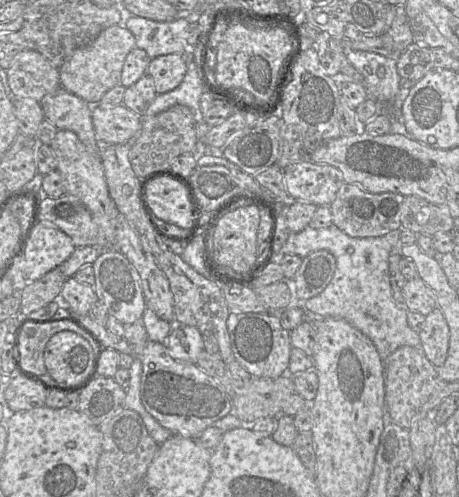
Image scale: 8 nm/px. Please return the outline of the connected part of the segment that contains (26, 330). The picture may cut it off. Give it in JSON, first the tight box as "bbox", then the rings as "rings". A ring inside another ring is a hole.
{"bbox":[19,320,93,378],"rings":[[[62,320],[44,324],[28,323],[23,327],[21,335],[19,337],[19,352],[21,366],[27,371],[48,378],[48,376],[46,376],[48,373],[44,362],[45,347],[50,338],[54,334],[61,331],[70,331],[74,333],[76,331],[78,332],[78,334],[80,334],[80,336],[83,336],[85,339],[89,339],[93,342],[92,338],[87,334],[87,332],[84,329],[82,329],[81,327],[79,327],[71,321]]]}

